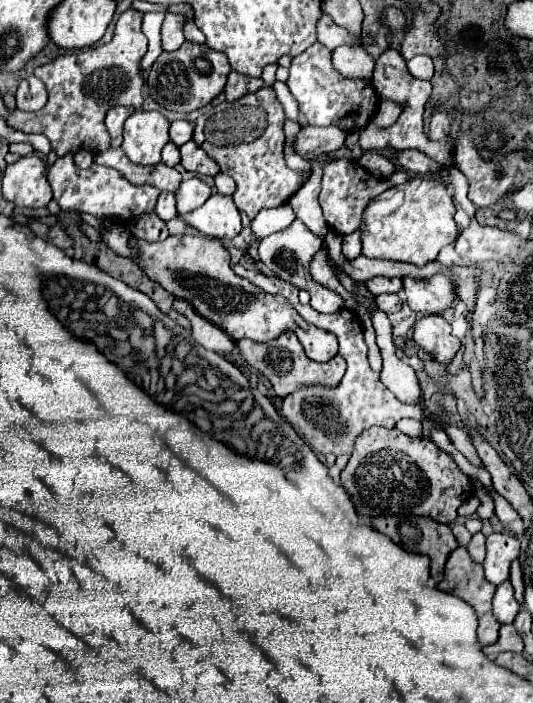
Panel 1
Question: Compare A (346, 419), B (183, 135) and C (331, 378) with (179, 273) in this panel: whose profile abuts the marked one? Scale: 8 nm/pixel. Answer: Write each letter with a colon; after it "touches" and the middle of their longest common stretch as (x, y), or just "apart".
A: touches (290, 305)
B: apart
C: touches (298, 341)

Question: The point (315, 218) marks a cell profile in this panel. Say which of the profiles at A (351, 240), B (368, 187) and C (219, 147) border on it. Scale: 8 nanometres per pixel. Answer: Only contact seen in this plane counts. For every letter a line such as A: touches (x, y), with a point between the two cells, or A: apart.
A: apart
B: touches (318, 196)
C: touches (303, 184)

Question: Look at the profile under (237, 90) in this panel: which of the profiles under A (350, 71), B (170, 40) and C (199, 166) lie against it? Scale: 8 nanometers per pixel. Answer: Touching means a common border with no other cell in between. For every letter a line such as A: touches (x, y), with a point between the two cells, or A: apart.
A: apart
B: touches (226, 80)
C: apart

